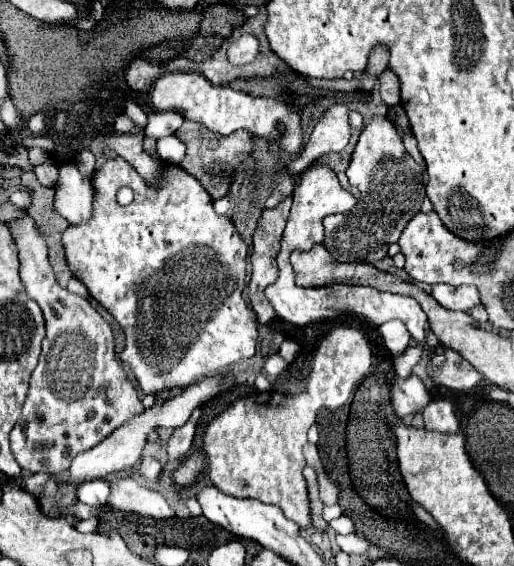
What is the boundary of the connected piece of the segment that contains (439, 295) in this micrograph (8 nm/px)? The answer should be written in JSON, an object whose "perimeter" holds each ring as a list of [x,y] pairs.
{"perimeter":[[[436,284],[432,286],[432,296],[450,310],[464,310],[468,312],[472,306],[480,304],[480,294],[476,292],[476,286],[446,286],[446,284]]]}

